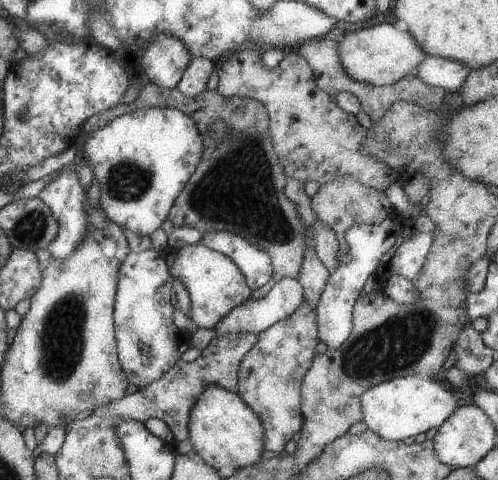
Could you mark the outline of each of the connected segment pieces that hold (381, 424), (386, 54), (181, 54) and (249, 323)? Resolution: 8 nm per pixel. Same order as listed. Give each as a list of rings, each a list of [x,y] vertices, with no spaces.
[[[419,376],[394,377],[379,385],[363,390],[359,398],[359,410],[367,431],[387,441],[403,441],[425,433],[430,428],[438,428],[455,411],[455,398],[443,382],[433,382]]]
[[[392,20],[375,23],[375,26],[361,26],[361,30],[345,34],[338,46],[343,70],[357,82],[371,85],[389,85],[401,80],[401,76],[412,74],[415,66],[419,66],[427,56],[419,42],[415,42],[413,34],[398,30]]]
[[[157,34],[151,44],[147,44],[140,65],[150,83],[171,89],[176,88],[191,60],[181,40]]]
[[[284,277],[273,285],[271,290],[259,300],[251,300],[243,302],[241,306],[237,306],[231,310],[229,314],[225,314],[212,330],[215,337],[225,336],[225,334],[237,334],[237,332],[252,333],[254,336],[259,335],[263,330],[270,329],[275,322],[289,318],[302,305],[304,301],[302,287],[297,279]]]

